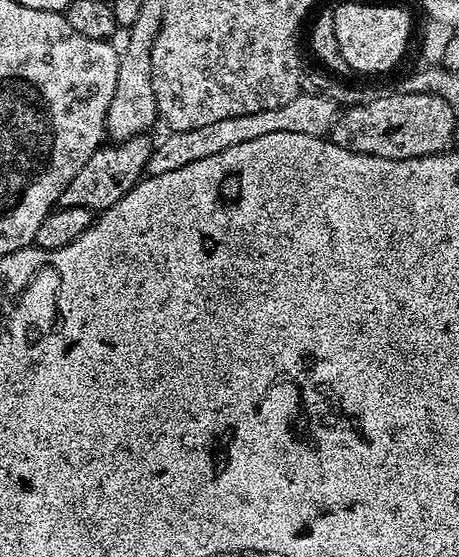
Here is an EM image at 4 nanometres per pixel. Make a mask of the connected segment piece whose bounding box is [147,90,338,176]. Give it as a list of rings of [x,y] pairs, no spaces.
[[[301,91],[286,106],[278,106],[278,110],[258,110],[258,114],[242,114],[238,118],[226,118],[206,126],[198,126],[195,130],[171,131],[167,137],[153,149],[148,163],[149,175],[160,176],[170,170],[181,169],[201,158],[210,158],[210,154],[222,154],[222,150],[230,150],[230,146],[238,146],[238,142],[250,142],[253,138],[262,138],[262,134],[310,134],[327,137],[336,125],[338,107],[328,96],[319,96],[316,92]]]

